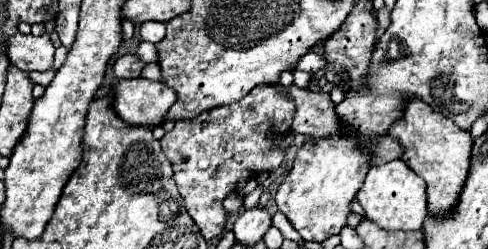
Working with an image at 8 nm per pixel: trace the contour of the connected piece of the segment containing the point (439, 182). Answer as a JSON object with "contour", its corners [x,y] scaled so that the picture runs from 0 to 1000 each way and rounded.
{"contour":[[[844,390],[828,422],[828,462],[807,486],[795,518],[795,542],[807,550],[824,582],[824,647],[840,663],[877,743],[877,839],[898,871],[918,871],[926,823],[934,815],[939,767],[951,743],[951,711],[959,703],[959,647],[967,598],[963,526],[947,526],[930,486],[889,446],[877,414]]]}

